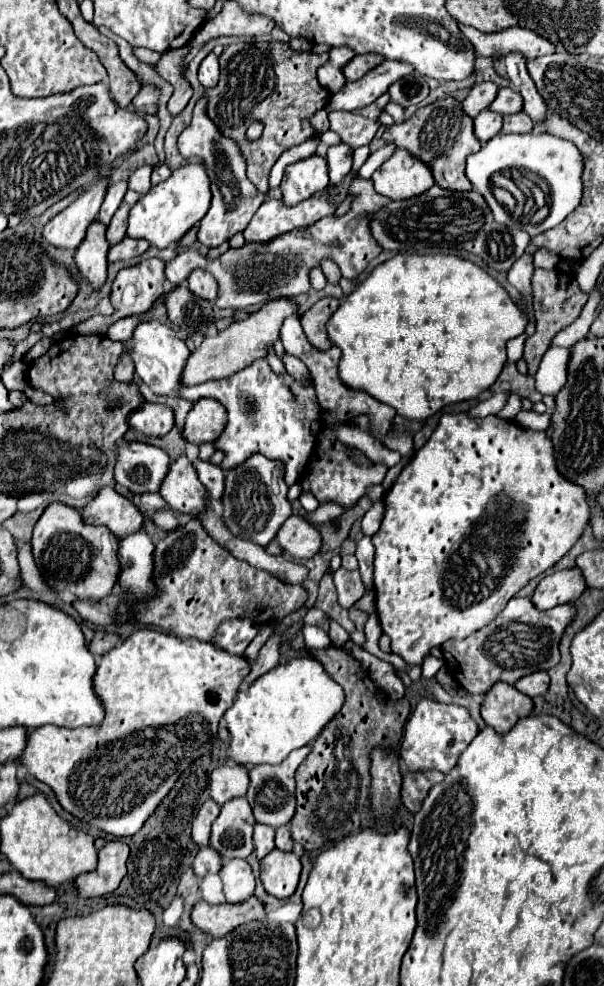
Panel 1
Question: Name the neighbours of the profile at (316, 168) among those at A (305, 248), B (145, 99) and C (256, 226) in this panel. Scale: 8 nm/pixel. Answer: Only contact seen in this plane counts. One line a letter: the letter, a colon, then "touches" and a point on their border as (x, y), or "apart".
A: apart
B: apart
C: touches (299, 201)

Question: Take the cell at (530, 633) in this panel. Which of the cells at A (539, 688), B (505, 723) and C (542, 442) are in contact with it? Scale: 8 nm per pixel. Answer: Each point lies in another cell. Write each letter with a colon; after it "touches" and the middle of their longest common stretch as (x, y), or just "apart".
A: touches (528, 674)
B: touches (498, 682)
C: touches (481, 627)

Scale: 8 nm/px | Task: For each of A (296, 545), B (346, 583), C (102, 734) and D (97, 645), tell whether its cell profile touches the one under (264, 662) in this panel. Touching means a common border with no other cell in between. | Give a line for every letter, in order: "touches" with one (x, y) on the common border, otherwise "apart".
A: apart
B: apart
C: touches (248, 674)
D: apart

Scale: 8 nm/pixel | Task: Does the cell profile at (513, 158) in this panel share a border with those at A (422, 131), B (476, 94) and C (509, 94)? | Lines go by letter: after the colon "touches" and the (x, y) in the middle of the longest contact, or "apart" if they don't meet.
A: touches (465, 167)
B: apart
C: apart

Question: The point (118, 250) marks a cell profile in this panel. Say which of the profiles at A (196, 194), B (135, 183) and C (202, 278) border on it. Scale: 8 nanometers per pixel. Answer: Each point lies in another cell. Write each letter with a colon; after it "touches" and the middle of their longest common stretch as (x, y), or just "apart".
A: touches (139, 238)
B: apart
C: apart

